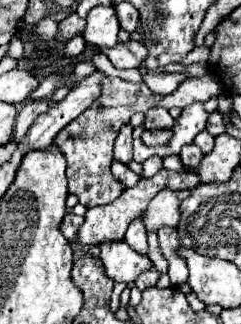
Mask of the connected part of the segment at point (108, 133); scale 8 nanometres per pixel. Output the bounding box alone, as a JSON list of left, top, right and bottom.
[55,77,221,207]

